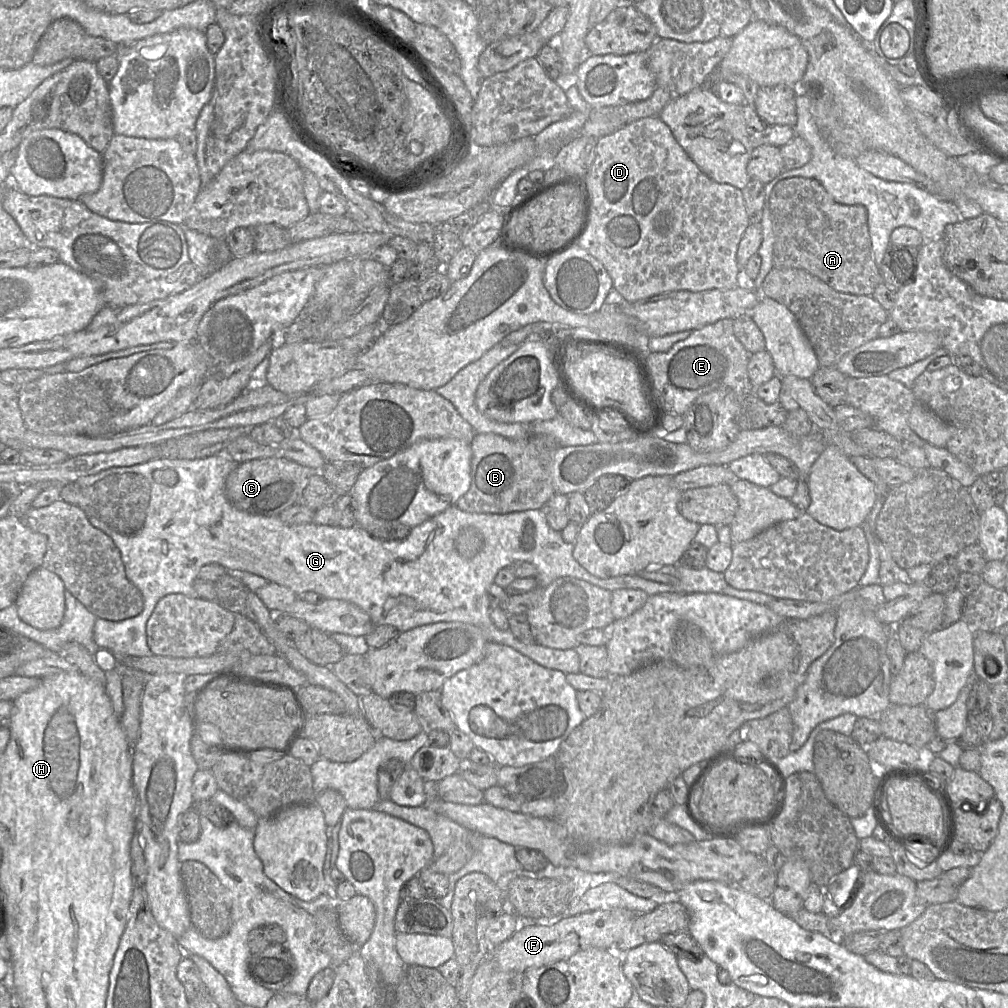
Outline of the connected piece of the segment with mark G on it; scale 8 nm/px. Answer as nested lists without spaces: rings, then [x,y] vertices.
[[[217,453],[215,455],[209,456],[207,458],[201,458],[201,459],[194,459],[194,460],[183,460],[183,459],[176,459],[176,458],[160,458],[160,459],[154,459],[150,460],[145,463],[136,464],[132,466],[116,466],[111,467],[105,470],[102,470],[96,474],[88,475],[88,476],[82,476],[78,478],[73,483],[67,483],[64,485],[60,485],[60,493],[61,498],[70,504],[73,504],[80,509],[82,509],[85,514],[87,515],[90,523],[97,529],[103,531],[108,536],[112,538],[115,545],[118,547],[121,558],[125,566],[125,573],[127,578],[141,591],[143,599],[144,599],[144,607],[140,614],[138,614],[135,617],[128,618],[122,621],[111,621],[103,618],[98,618],[95,622],[94,626],[94,640],[99,648],[102,648],[102,650],[107,650],[111,652],[112,654],[116,655],[117,659],[117,665],[121,664],[123,665],[123,656],[134,656],[134,657],[148,657],[151,656],[153,653],[151,649],[148,646],[147,642],[147,634],[146,634],[146,625],[147,621],[152,615],[156,604],[158,601],[168,595],[173,593],[180,593],[190,598],[198,598],[198,594],[194,589],[193,583],[194,580],[197,578],[198,573],[202,566],[210,563],[216,563],[220,564],[223,567],[225,567],[228,571],[231,572],[250,572],[255,575],[259,575],[265,579],[268,580],[268,582],[274,582],[277,584],[280,584],[282,586],[285,586],[289,589],[291,589],[293,592],[295,592],[299,597],[308,591],[313,591],[318,594],[320,594],[324,599],[339,599],[339,600],[345,600],[348,602],[351,602],[355,604],[356,606],[360,607],[362,610],[364,610],[371,618],[371,621],[375,626],[379,625],[391,625],[396,627],[400,632],[404,632],[407,630],[410,630],[412,628],[426,625],[426,624],[432,624],[436,622],[463,622],[466,624],[470,624],[473,626],[478,627],[486,639],[487,642],[492,643],[498,643],[503,644],[509,647],[512,647],[513,649],[517,650],[521,654],[527,656],[531,660],[535,661],[539,665],[553,669],[553,670],[559,670],[563,672],[564,674],[571,674],[571,673],[578,673],[580,672],[580,658],[578,656],[578,653],[576,652],[575,648],[570,648],[566,650],[561,649],[555,649],[550,647],[541,646],[538,644],[526,644],[522,641],[518,640],[514,634],[511,632],[510,629],[508,630],[500,630],[498,629],[494,623],[491,620],[490,617],[490,601],[488,597],[488,591],[490,586],[494,583],[495,577],[500,569],[504,567],[509,567],[512,563],[516,561],[525,561],[529,562],[535,565],[537,568],[537,575],[535,577],[537,581],[538,587],[545,588],[549,584],[551,584],[555,579],[560,577],[574,577],[580,580],[584,580],[592,585],[598,586],[600,588],[606,589],[608,591],[615,591],[618,589],[640,589],[645,591],[648,595],[654,595],[657,593],[662,592],[673,592],[673,593],[707,593],[707,592],[715,592],[725,595],[730,595],[734,597],[738,597],[741,599],[745,599],[748,601],[753,601],[755,603],[768,605],[769,603],[773,602],[776,598],[761,593],[758,591],[753,590],[741,590],[732,587],[726,580],[725,576],[722,572],[716,572],[713,570],[710,570],[707,567],[703,567],[700,569],[694,569],[687,567],[683,564],[677,564],[677,570],[678,570],[678,580],[676,584],[667,584],[667,583],[661,583],[657,581],[652,581],[643,578],[640,575],[625,575],[625,576],[616,576],[616,577],[609,577],[609,578],[598,578],[592,574],[590,574],[585,568],[583,568],[573,557],[573,548],[574,544],[567,543],[563,540],[562,534],[559,531],[556,531],[552,529],[541,511],[541,509],[535,509],[535,510],[525,510],[520,512],[511,512],[507,514],[485,514],[485,513],[470,513],[462,511],[457,507],[457,505],[453,505],[448,507],[443,512],[433,516],[432,518],[424,521],[423,523],[411,528],[411,531],[408,535],[408,537],[404,540],[381,540],[376,537],[374,537],[372,534],[367,532],[366,530],[360,528],[359,526],[355,525],[350,528],[343,528],[340,526],[329,526],[329,525],[317,525],[315,523],[308,523],[308,524],[299,524],[299,525],[288,525],[281,521],[281,519],[277,517],[264,517],[264,516],[256,516],[249,513],[246,513],[244,511],[241,511],[237,508],[235,508],[227,499],[226,493],[225,493],[225,483],[227,477],[230,475],[230,473],[236,469],[238,466],[238,463],[236,463],[233,459],[229,458],[223,453]]]

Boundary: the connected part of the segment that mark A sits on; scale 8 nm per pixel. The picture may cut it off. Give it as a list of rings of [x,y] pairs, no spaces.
[[[792,177],[779,181],[771,193],[769,207],[775,238],[773,268],[806,270],[834,290],[853,295],[870,296],[882,283],[872,252],[865,207],[837,203],[819,181],[804,177]]]

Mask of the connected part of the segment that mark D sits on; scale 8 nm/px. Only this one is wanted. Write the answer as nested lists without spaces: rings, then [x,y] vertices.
[[[659,116],[641,118],[598,139],[596,157],[585,181],[590,218],[578,244],[603,264],[613,280],[614,288],[626,301],[642,301],[671,291],[701,292],[712,289],[732,289],[740,285],[742,274],[737,262],[737,250],[744,232],[750,225],[742,190],[730,184],[718,183],[703,173],[679,145],[670,128]]]

